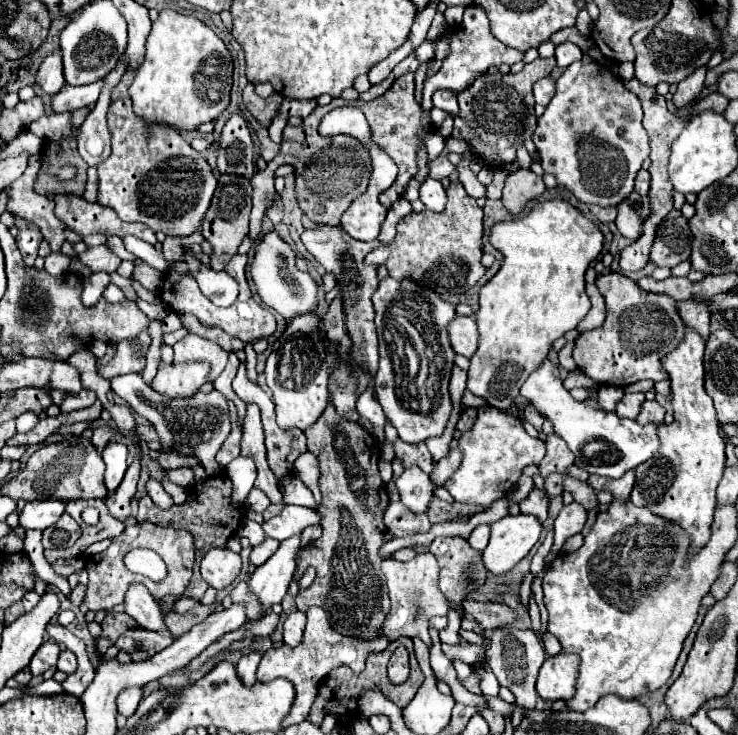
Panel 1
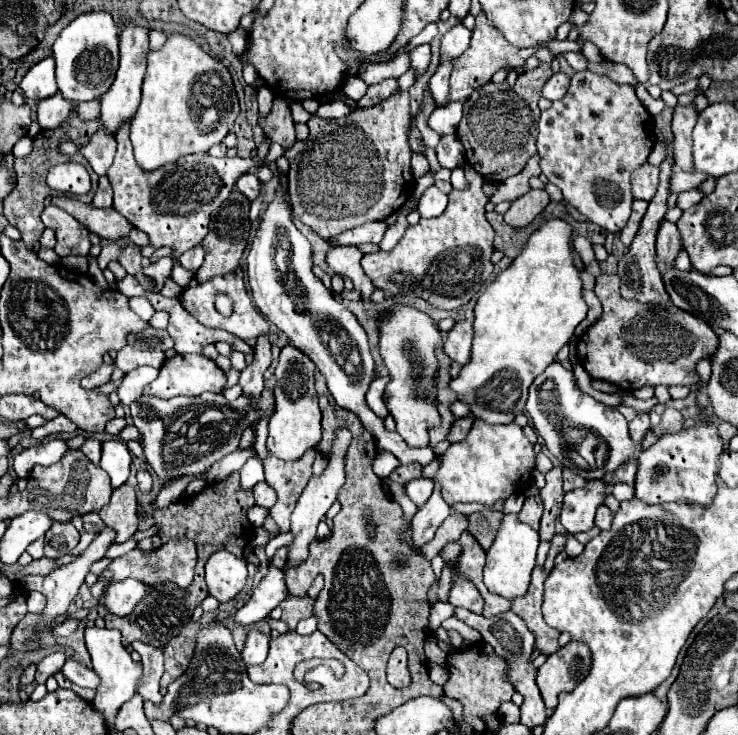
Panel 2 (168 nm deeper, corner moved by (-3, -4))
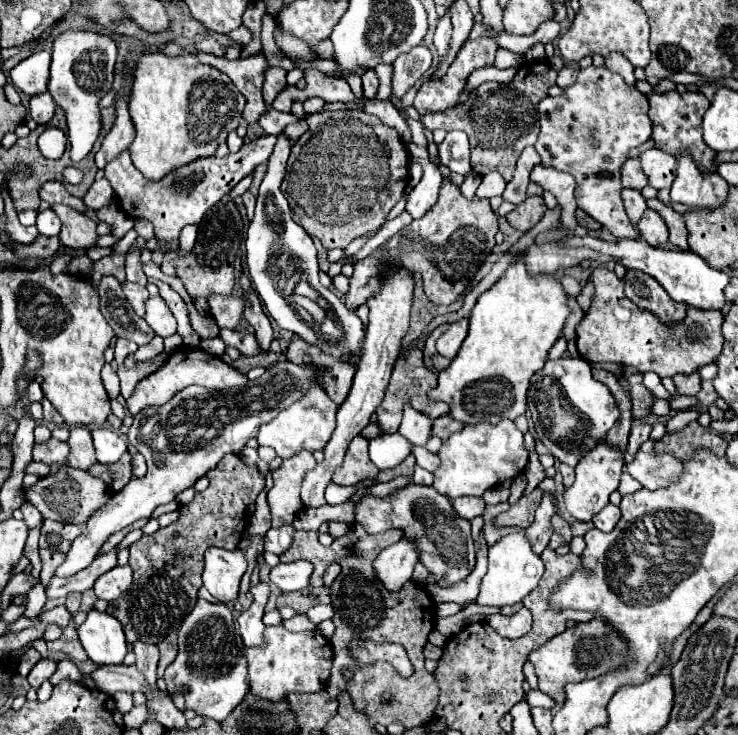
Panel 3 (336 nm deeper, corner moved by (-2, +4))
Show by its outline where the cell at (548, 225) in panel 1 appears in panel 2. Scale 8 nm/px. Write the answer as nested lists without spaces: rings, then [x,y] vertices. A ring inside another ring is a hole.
[[[548,220],[542,224],[526,242],[524,250],[514,258],[514,262],[498,274],[498,278],[486,288],[478,298],[474,308],[474,340],[472,358],[462,366],[460,376],[450,380],[450,388],[456,392],[458,400],[468,404],[470,416],[480,418],[486,424],[510,424],[524,412],[528,398],[528,386],[542,374],[556,358],[558,350],[570,342],[576,326],[586,318],[588,306],[582,300],[582,280],[580,270],[574,266],[574,250],[570,246],[572,226],[564,220]]]

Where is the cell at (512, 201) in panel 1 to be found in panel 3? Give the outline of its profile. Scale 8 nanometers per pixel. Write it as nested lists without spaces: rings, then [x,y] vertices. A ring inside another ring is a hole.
[[[527,196],[521,204],[515,206],[513,212],[507,214],[507,222],[517,230],[527,232],[541,220],[545,210],[547,210],[547,206],[541,196]]]

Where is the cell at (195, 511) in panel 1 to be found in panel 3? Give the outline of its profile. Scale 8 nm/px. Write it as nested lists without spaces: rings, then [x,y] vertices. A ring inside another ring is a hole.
[[[227,454],[217,468],[207,472],[209,478],[209,488],[203,492],[197,492],[195,498],[189,504],[179,506],[179,520],[169,524],[167,528],[157,530],[151,536],[141,536],[135,544],[129,546],[129,566],[133,568],[133,584],[125,596],[109,604],[109,614],[115,616],[127,636],[127,644],[133,644],[135,640],[151,642],[157,644],[161,642],[167,634],[177,632],[179,624],[191,612],[191,608],[197,602],[197,590],[201,588],[201,572],[203,572],[203,552],[209,546],[219,546],[225,550],[235,550],[237,544],[241,542],[241,536],[245,532],[245,510],[247,504],[251,504],[257,494],[265,488],[265,478],[261,476],[257,466],[247,466],[239,460],[237,454]],[[175,552],[183,554],[183,562],[175,560]]]

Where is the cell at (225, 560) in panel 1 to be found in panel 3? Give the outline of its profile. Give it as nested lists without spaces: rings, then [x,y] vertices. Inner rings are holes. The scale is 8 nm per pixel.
[[[209,548],[205,552],[203,586],[221,602],[231,602],[237,598],[241,576],[247,570],[247,560],[243,552]]]

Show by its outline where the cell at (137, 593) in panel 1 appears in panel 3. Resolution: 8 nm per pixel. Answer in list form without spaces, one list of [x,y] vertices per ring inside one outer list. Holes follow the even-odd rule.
[[[115,566],[97,578],[93,590],[99,600],[111,602],[111,600],[117,600],[119,596],[123,596],[129,586],[131,586],[131,568],[129,566]]]

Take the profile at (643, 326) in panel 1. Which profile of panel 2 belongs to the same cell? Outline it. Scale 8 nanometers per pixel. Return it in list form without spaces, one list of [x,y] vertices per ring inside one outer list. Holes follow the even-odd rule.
[[[600,274],[594,294],[602,304],[602,316],[578,342],[578,362],[596,380],[608,380],[616,388],[634,392],[642,386],[692,386],[692,372],[704,358],[718,350],[718,336],[710,324],[676,306],[656,308],[620,296],[620,278]]]

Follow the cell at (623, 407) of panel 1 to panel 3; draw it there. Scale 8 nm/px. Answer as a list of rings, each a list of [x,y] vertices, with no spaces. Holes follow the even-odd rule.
[[[637,420],[633,422],[631,436],[629,436],[629,446],[627,446],[627,456],[625,456],[627,462],[637,454],[639,446],[641,446],[645,440],[649,440],[649,432],[651,432],[651,424],[647,424],[647,422],[637,422]]]

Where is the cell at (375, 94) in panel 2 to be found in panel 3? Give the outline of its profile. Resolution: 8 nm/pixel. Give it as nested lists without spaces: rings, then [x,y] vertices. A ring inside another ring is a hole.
[[[367,70],[361,78],[363,78],[363,96],[365,98],[373,98],[377,94],[377,88],[379,88],[379,80],[377,80],[375,72]]]

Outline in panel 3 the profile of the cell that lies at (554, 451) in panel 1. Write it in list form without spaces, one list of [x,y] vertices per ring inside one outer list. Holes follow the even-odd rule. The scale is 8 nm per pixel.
[[[543,492],[543,500],[535,512],[535,520],[527,528],[527,538],[529,538],[529,542],[537,554],[541,554],[549,544],[549,538],[553,534],[553,526],[551,526],[553,514],[555,514],[553,496],[549,492]]]

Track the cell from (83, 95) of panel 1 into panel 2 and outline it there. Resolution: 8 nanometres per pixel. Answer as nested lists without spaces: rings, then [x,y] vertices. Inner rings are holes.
[[[54,94],[46,100],[38,102],[38,124],[44,130],[52,130],[58,128],[66,118],[68,112],[74,108],[74,104],[68,104],[68,100],[64,100],[60,94]]]

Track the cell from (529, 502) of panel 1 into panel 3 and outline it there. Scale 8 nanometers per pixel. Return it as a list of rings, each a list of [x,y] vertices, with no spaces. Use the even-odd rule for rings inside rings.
[[[535,488],[529,496],[521,496],[517,504],[513,504],[507,512],[503,512],[495,518],[495,524],[527,528],[533,520],[533,514],[535,514],[535,508],[539,506],[541,496],[543,496],[543,490],[539,490],[539,488]]]

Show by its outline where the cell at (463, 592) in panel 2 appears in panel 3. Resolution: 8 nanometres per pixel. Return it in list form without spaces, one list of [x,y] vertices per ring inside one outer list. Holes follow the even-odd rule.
[[[405,486],[387,498],[363,498],[355,510],[355,520],[365,526],[369,534],[379,534],[389,528],[401,528],[407,538],[419,544],[419,560],[435,576],[437,586],[449,588],[467,578],[475,568],[475,548],[471,538],[471,524],[455,514],[451,500],[431,486]]]

